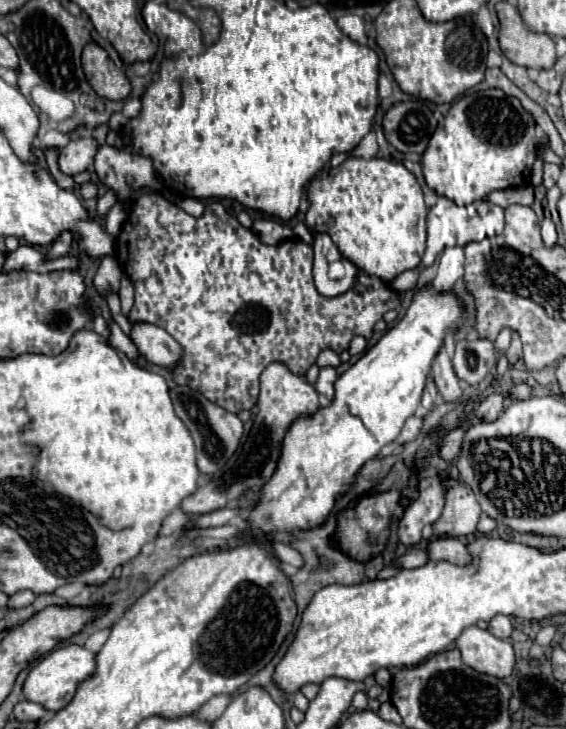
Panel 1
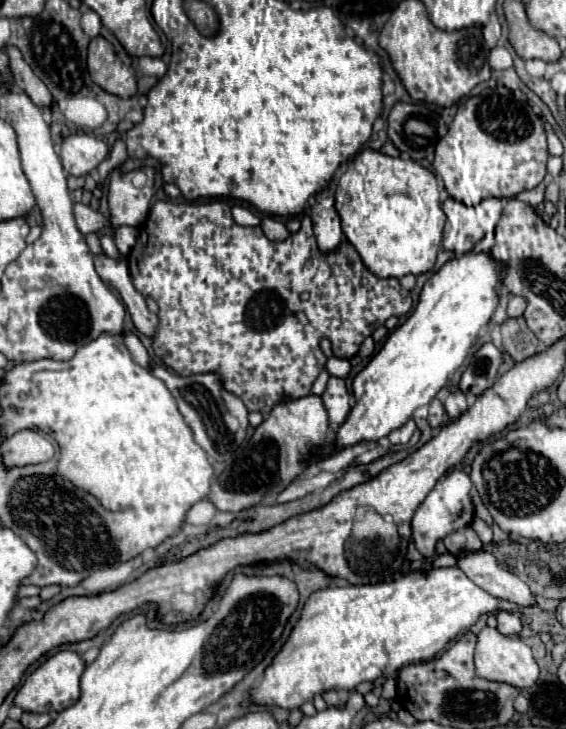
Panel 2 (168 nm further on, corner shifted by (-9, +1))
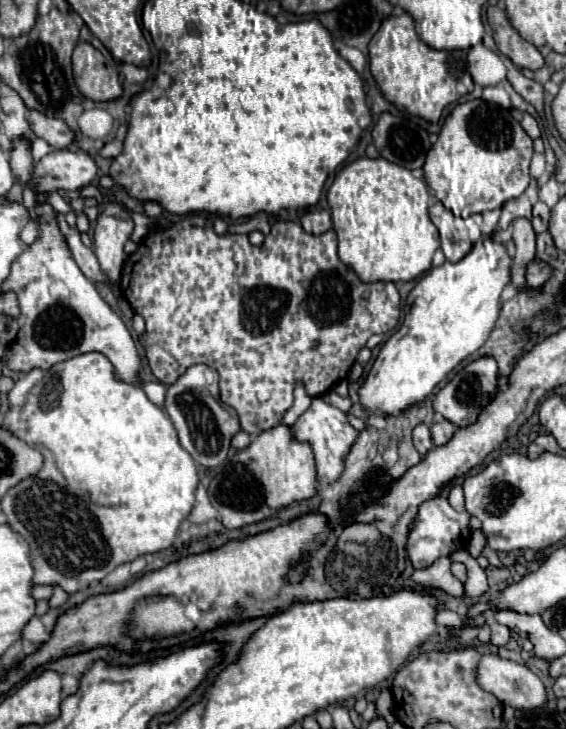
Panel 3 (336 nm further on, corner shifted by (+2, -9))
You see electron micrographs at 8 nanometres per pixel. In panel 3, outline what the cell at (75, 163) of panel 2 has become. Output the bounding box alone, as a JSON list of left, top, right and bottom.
[24,150,98,212]

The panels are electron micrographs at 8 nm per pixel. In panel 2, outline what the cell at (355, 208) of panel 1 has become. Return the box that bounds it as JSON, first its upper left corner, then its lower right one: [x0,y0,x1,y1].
[335,148,445,278]

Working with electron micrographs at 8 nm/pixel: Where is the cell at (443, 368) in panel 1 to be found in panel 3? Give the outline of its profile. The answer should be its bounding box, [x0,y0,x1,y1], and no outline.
[430,420,456,446]

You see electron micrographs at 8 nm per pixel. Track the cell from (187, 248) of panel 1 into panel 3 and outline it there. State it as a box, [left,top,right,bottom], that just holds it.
[120,214,400,436]

